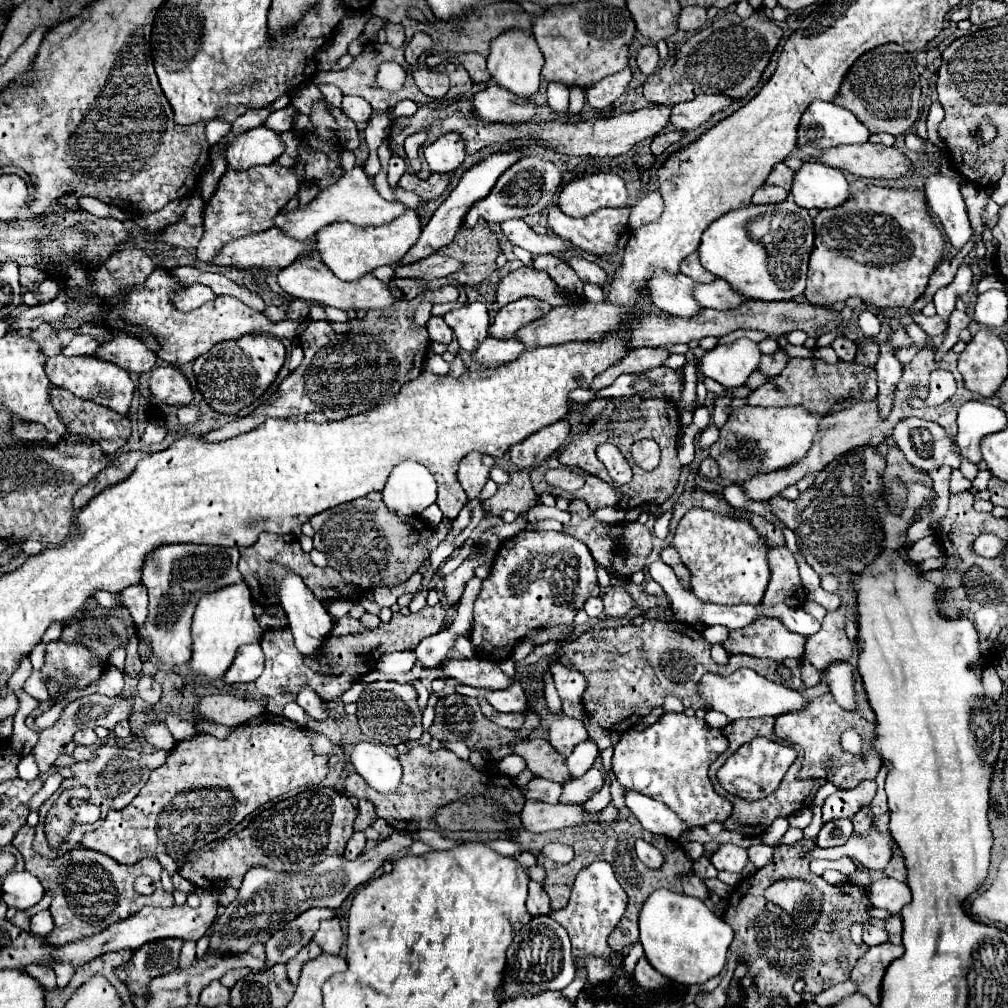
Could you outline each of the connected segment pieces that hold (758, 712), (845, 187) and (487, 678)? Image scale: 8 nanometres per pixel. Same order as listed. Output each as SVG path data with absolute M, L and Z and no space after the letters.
M737 670L731 676L719 676L719 674L705 674L701 684L699 684L699 694L701 698L717 712L723 712L729 720L739 720L739 718L763 718L763 716L781 716L785 712L797 712L807 704L807 698L785 686L767 680L765 676L753 672L753 670Z
M805 162L795 170L793 202L801 208L835 208L849 198L849 184L841 170L821 162Z
M471 658L471 660L447 660L443 666L441 678L453 678L459 684L467 684L473 688L483 688L483 690L501 690L511 684L511 678L507 678L501 668L483 658Z

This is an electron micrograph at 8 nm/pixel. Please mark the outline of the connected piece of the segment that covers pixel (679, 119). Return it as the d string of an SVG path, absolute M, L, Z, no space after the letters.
M701 94L701 96L695 96L693 100L689 102L681 102L681 104L675 104L673 106L673 114L671 114L671 124L677 128L677 130L695 130L699 128L701 124L709 122L713 114L725 110L733 100L725 94Z

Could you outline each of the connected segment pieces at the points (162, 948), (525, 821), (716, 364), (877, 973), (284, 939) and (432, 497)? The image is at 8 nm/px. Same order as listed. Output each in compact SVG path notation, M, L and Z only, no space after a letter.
M163 938L143 944L133 952L133 958L119 968L119 980L133 996L147 996L147 986L153 978L169 974L179 966L181 946L183 940L179 938Z
M527 800L521 810L521 826L529 832L549 832L557 828L567 828L575 824L599 822L609 824L617 818L617 808L609 804L597 814L587 814L579 804L547 804L539 800Z
M739 338L731 344L717 344L713 350L705 352L697 368L703 376L713 378L725 388L739 388L747 382L751 372L759 366L761 352L757 342L749 338Z
M891 942L873 946L867 950L867 954L857 962L851 980L855 980L859 984L859 992L869 996L869 1000L873 1004L879 1004L879 986L883 980L883 974L887 970L887 966L897 960L899 956L903 956L903 946L895 946Z
M309 908L307 912L299 914L295 920L285 924L285 928L281 928L281 932L275 932L265 942L265 952L267 952L265 968L271 968L279 962L285 964L287 960L291 960L301 950L301 946L311 942L313 934L319 928L319 922L325 918L333 918L333 910Z
M401 462L389 474L382 497L393 514L417 516L437 500L437 484L425 466L417 462Z

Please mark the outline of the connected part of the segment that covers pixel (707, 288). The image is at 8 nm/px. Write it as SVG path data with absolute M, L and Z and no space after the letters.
M715 278L709 284L695 284L693 298L703 308L715 308L715 310L731 310L745 300L739 292L729 288L729 284L721 278Z

